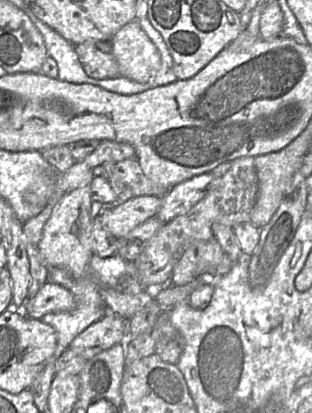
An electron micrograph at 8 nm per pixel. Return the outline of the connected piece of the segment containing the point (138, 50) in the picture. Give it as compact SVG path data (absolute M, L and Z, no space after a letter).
M136 19L125 24L110 43L121 77L139 83L152 81L161 65L160 55Z

